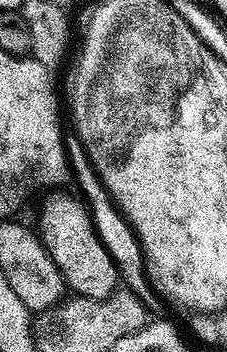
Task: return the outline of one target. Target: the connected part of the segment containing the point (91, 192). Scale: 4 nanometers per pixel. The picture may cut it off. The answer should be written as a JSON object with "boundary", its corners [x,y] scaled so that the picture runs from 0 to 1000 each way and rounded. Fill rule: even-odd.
{"boundary":[[[313,375],[282,389],[278,415],[295,423],[295,469],[313,477],[326,514],[348,514],[348,528],[366,537],[361,560],[401,599],[401,628],[419,636],[419,656],[436,662],[441,682],[463,693],[489,736],[507,741],[507,759],[524,767],[524,787],[537,810],[599,835],[621,852],[621,864],[648,878],[652,895],[700,898],[727,866],[722,849],[696,824],[665,807],[648,784],[648,759],[630,739],[630,710],[612,699],[612,673],[577,651],[573,631],[524,605],[520,585],[489,568],[485,551],[454,528],[436,497],[423,494],[414,472],[383,449],[374,420],[357,409],[344,381]]]}

